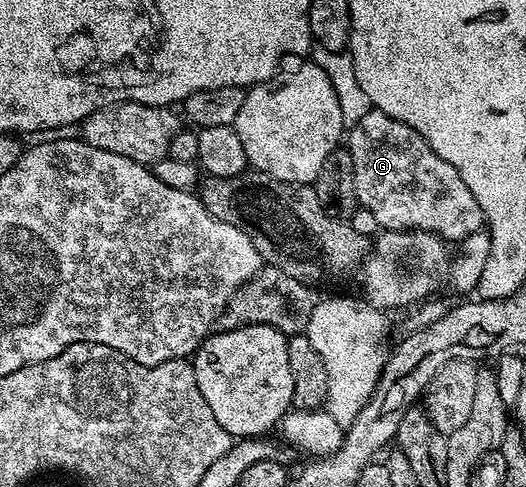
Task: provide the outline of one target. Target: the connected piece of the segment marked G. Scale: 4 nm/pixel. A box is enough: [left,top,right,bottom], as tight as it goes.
[346,109,485,241]

